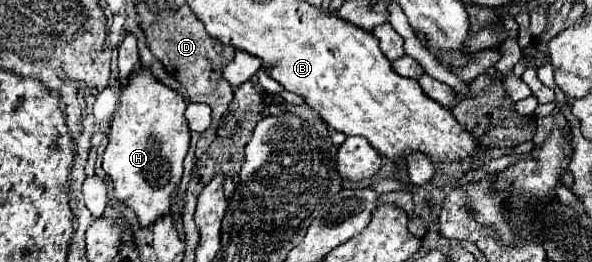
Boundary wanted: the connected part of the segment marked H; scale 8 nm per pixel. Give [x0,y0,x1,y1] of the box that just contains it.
[102,68,190,228]

